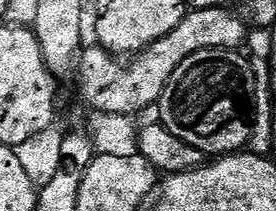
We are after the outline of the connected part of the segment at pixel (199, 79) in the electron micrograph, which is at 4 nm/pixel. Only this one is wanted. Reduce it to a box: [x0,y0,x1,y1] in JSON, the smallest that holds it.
[158,49,256,155]

